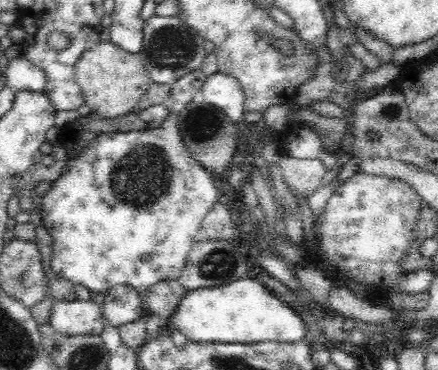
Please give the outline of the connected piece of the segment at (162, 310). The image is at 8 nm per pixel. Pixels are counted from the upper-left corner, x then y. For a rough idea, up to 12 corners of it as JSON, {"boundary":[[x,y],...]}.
{"boundary":[[177,280],[142,295],[145,312],[166,323],[187,291]]}

